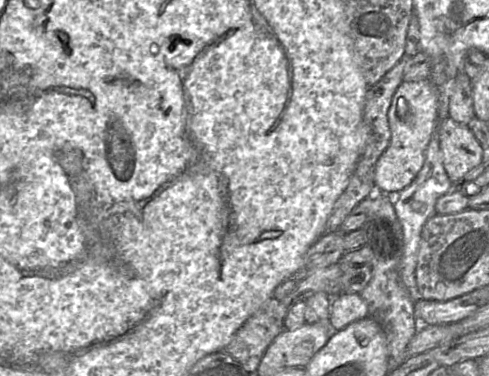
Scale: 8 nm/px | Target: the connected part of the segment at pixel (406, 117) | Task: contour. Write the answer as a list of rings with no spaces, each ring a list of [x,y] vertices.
[[[429,79],[402,81],[392,97],[388,109],[390,143],[375,165],[376,189],[396,195],[407,187],[423,166],[425,150],[434,130],[439,124],[438,90]]]

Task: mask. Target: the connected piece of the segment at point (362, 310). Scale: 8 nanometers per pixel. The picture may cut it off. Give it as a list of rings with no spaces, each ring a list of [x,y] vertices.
[[[344,293],[332,297],[330,304],[332,331],[340,331],[352,322],[367,316],[367,305],[359,293]]]

